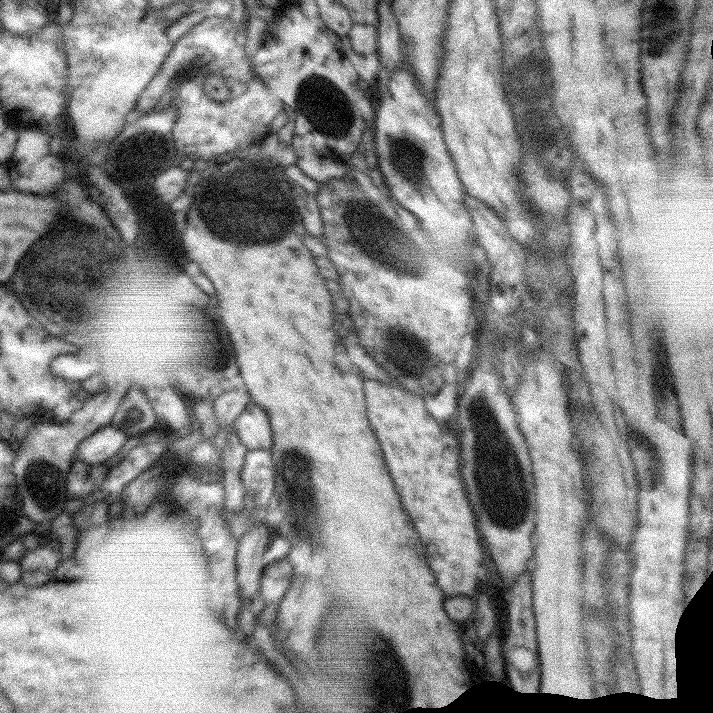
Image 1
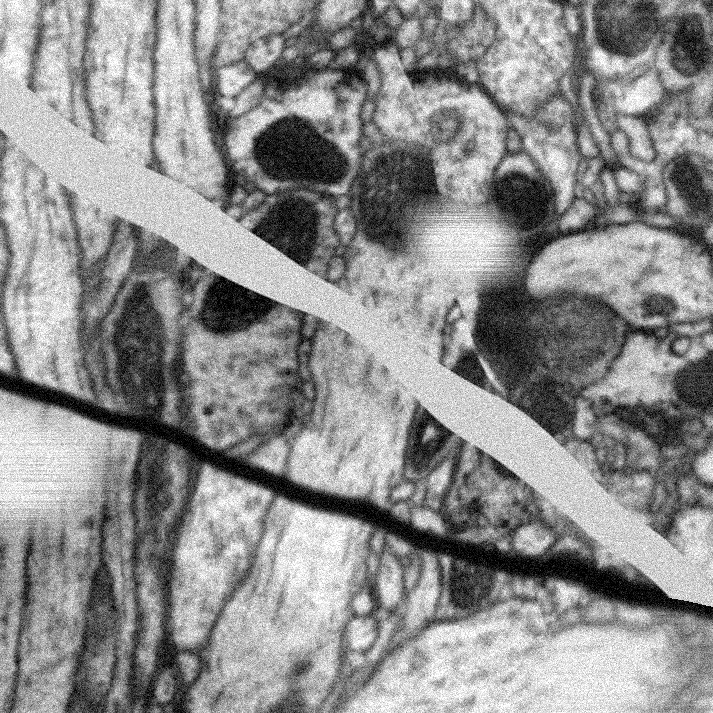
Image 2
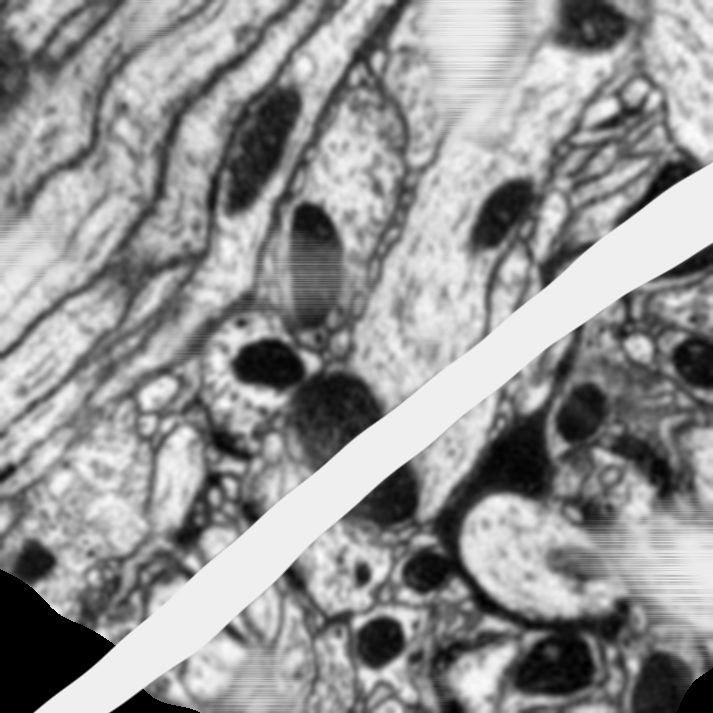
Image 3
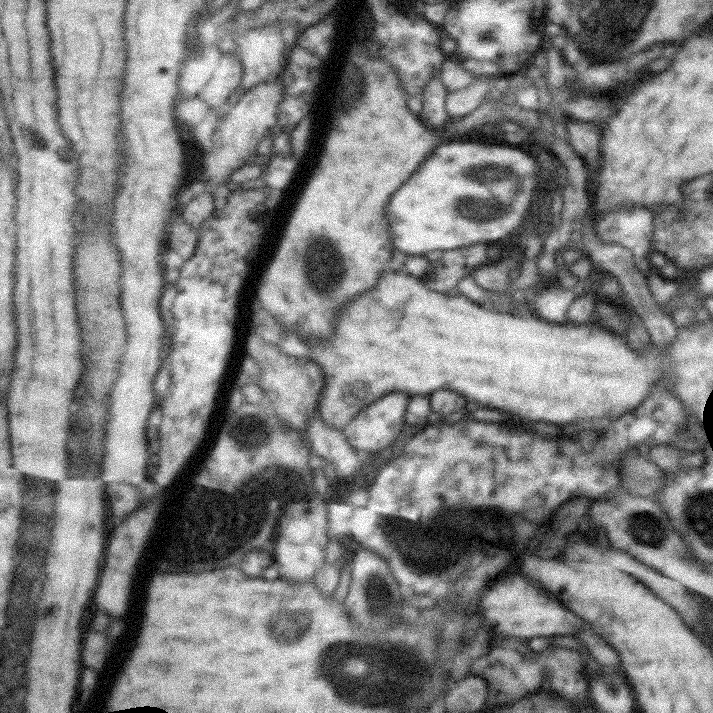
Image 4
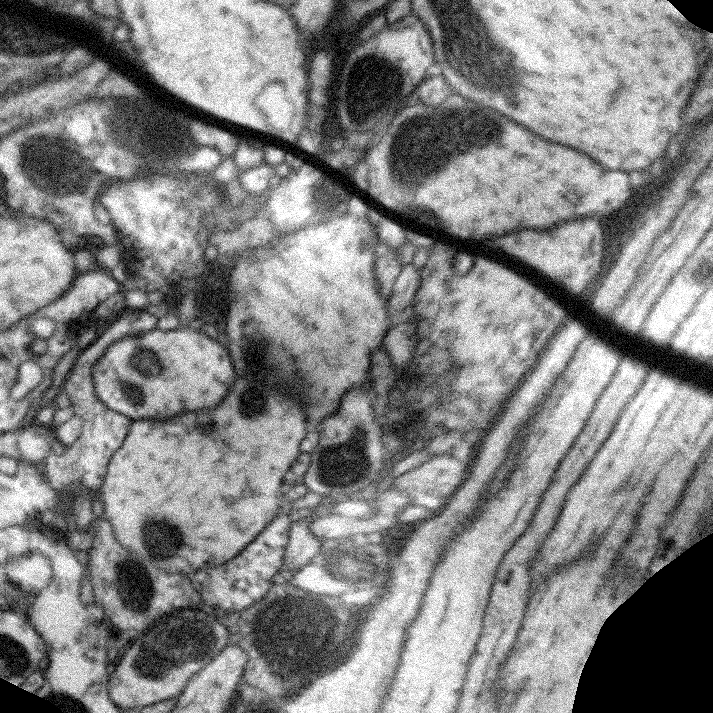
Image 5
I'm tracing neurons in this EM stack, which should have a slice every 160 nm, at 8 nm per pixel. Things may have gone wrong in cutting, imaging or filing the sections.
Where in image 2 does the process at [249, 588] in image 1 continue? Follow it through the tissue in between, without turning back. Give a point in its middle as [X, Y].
[388, 584]

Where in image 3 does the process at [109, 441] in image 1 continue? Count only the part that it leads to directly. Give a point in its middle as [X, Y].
[639, 345]

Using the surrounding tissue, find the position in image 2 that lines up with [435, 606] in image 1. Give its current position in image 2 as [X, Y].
[213, 659]

